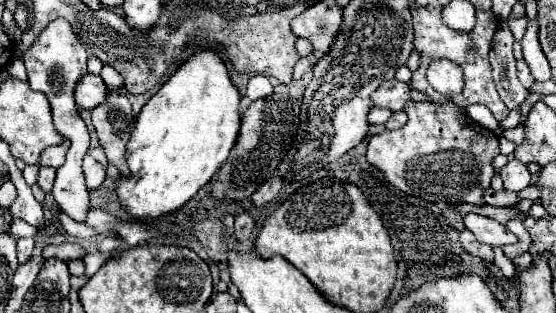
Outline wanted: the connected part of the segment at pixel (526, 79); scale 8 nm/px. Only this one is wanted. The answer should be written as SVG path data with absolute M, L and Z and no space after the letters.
M519 60L517 62L517 76L519 76L519 80L521 80L521 84L525 86L525 88L531 88L533 86L533 76L531 76L531 72L529 72L529 66L525 64L525 60Z

